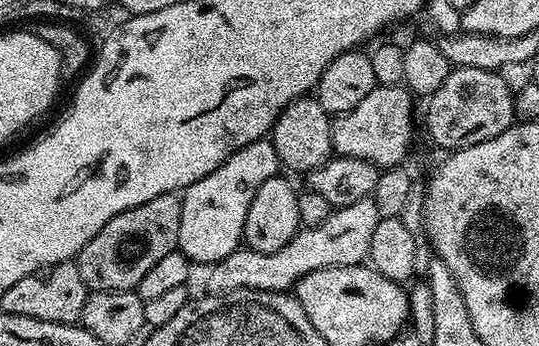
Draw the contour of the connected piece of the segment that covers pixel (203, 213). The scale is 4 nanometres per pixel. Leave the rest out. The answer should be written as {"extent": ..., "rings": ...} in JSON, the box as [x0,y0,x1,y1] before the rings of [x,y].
{"extent":[178,139,282,267],"rings":[[[261,139],[234,151],[210,175],[198,179],[180,197],[182,219],[178,227],[178,249],[197,266],[211,267],[241,248],[244,239],[246,211],[266,179],[277,176],[282,166],[271,140]]]}

